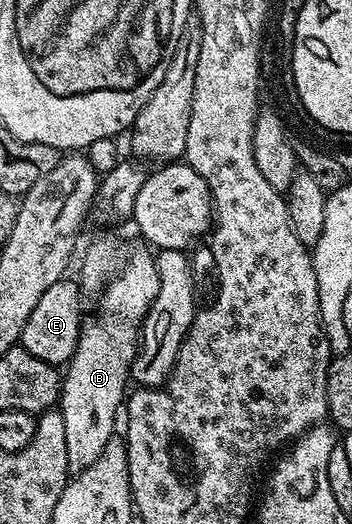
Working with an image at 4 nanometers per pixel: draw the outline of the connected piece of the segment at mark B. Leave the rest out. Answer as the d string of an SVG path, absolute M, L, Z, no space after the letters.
M148 249L137 250L124 259L120 275L99 295L101 311L81 324L79 344L64 367L59 409L67 432L67 464L70 475L91 468L103 448L115 436L119 415L127 398L125 385L130 385L133 361L141 344L145 317L159 296L157 259Z

